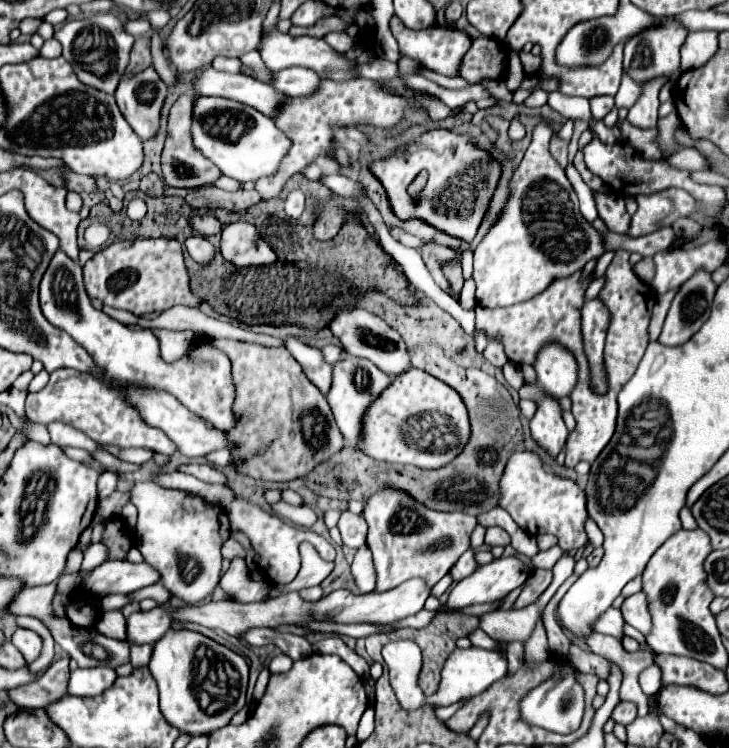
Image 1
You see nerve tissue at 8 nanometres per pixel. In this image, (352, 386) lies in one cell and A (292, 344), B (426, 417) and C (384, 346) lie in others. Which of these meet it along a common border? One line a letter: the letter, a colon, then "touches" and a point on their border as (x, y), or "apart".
A: touches (331, 379)
B: touches (367, 407)
C: touches (372, 363)

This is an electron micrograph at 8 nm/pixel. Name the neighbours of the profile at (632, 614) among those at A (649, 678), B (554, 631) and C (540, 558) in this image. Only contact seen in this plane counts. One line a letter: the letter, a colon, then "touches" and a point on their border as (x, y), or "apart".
A: apart
B: apart
C: apart

